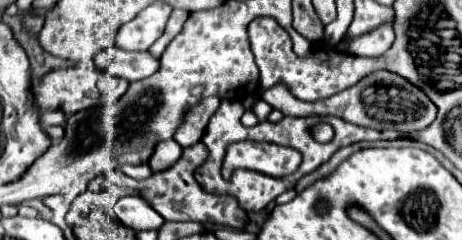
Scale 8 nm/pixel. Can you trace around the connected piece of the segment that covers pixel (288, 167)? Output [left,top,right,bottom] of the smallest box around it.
[222,141,300,179]

